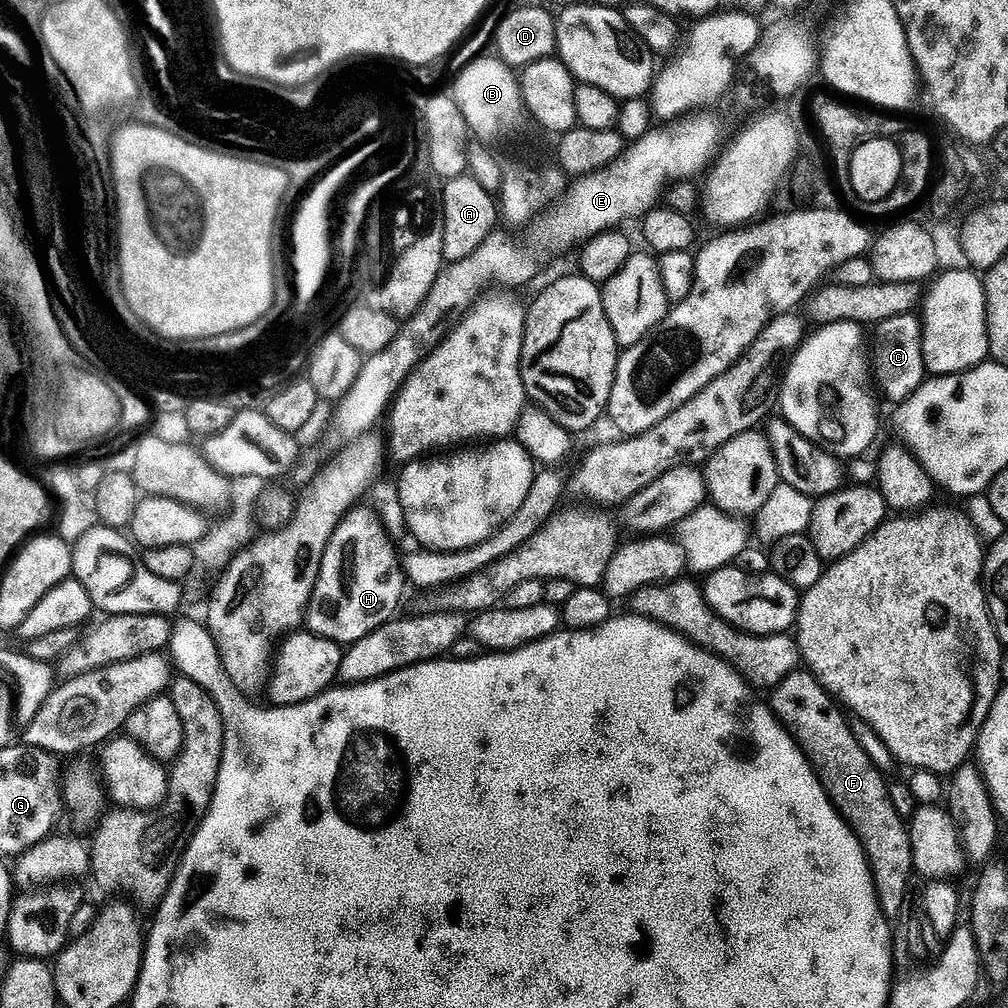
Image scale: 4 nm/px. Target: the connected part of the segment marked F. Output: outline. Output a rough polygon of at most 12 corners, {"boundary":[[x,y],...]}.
{"boundary":[[811,671],[771,689],[860,841],[880,908],[914,877],[909,825],[883,774]]}

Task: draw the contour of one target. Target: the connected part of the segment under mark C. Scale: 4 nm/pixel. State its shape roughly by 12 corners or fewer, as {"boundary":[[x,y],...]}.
{"boundary":[[916,314],[886,318],[870,340],[877,389],[899,406],[926,379]]}

